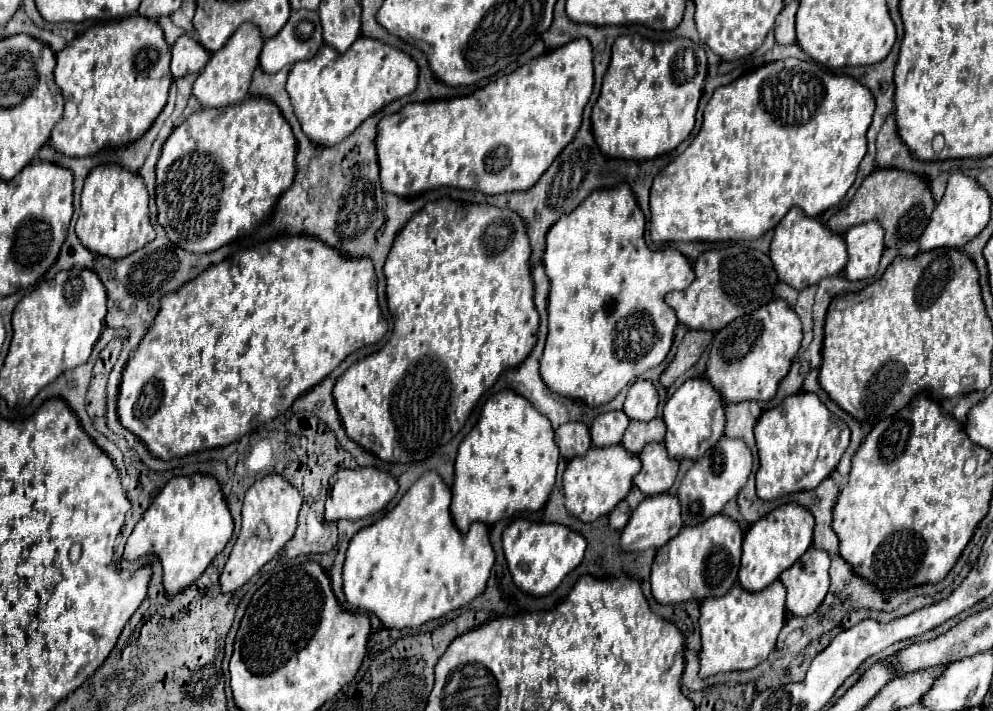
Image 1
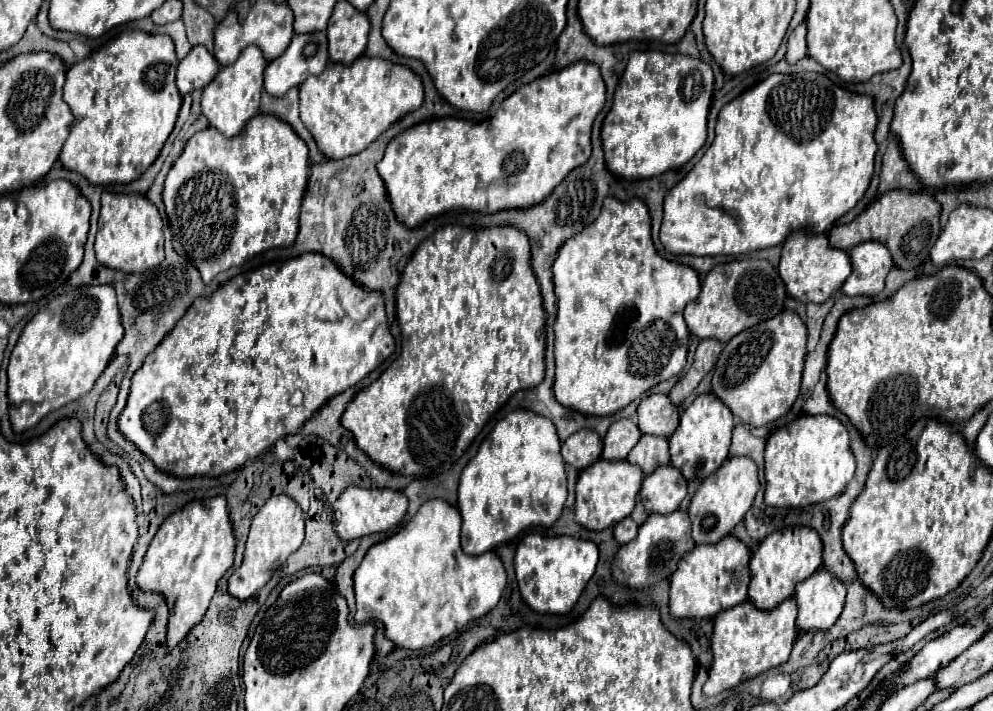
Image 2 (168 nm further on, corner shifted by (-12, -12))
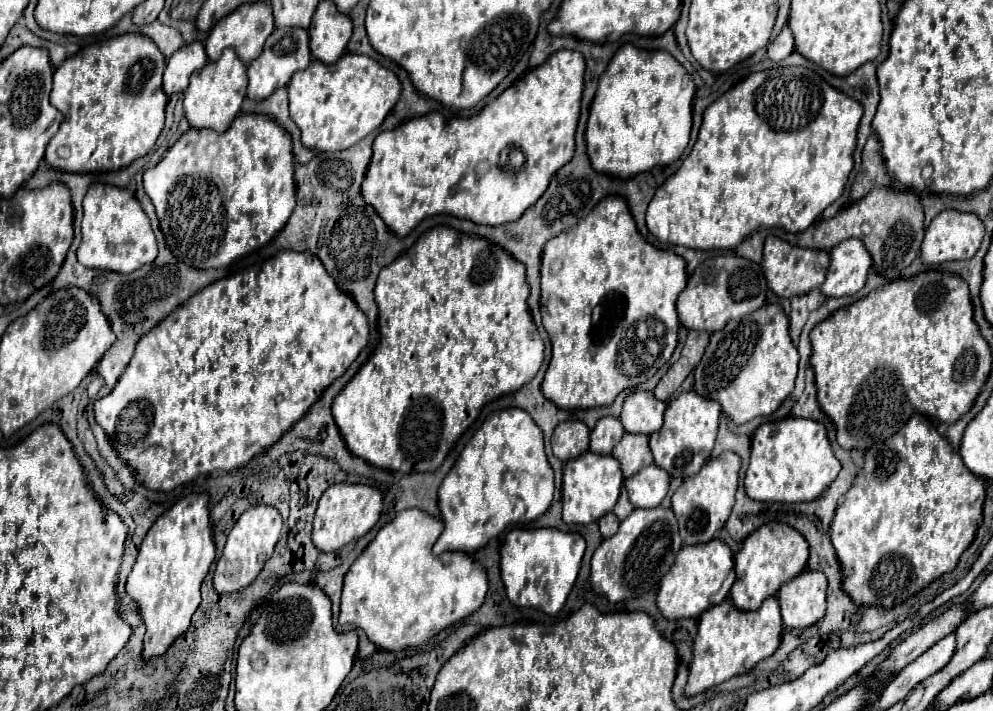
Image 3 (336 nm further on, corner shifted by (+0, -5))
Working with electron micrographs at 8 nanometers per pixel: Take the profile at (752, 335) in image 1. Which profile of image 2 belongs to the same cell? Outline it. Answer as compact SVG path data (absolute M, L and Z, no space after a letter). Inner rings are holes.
M782 311L776 317L738 333L724 345L712 377L712 393L742 423L762 427L784 417L792 409L800 393L804 361L806 325L798 313Z

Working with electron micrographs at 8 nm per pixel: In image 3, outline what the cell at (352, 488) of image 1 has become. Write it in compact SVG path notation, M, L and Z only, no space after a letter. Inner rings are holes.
M332 484L318 502L314 514L312 542L322 552L340 550L346 544L356 542L360 536L364 536L378 522L380 512L382 512L382 494L378 488L360 484Z

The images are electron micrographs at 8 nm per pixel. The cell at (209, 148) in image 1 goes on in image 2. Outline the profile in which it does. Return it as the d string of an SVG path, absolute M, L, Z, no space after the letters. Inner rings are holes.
M254 115L244 129L230 139L214 127L194 133L166 175L162 193L176 253L186 257L200 271L204 283L210 283L220 271L242 265L252 255L274 247L290 247L298 233L298 215L308 173L310 163L306 143L286 121L274 115Z

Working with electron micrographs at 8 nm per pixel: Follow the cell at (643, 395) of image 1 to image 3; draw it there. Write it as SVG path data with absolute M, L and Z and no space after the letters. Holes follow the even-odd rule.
M634 392L624 400L620 422L626 432L652 434L662 426L666 402L658 400L652 392Z

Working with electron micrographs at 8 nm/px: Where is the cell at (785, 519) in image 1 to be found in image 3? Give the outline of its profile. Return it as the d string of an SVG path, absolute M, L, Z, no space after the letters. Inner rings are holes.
M768 522L760 526L744 540L740 552L734 556L736 582L730 590L730 600L734 602L736 608L744 612L758 610L766 598L776 596L778 588L784 582L792 580L796 574L806 570L806 560L808 560L808 542L798 530L782 522Z

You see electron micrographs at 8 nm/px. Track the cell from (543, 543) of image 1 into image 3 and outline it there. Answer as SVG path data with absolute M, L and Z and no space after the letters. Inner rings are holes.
M556 528L510 530L500 550L500 574L508 600L518 608L540 608L546 614L556 614L574 586L584 548L586 544L580 534L560 532ZM542 590L546 592L548 602L540 602Z

